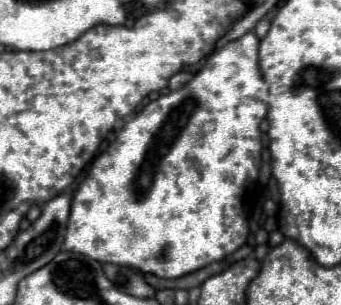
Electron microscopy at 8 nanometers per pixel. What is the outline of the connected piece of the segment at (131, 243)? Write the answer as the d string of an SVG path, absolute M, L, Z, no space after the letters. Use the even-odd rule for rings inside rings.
M247 32L245 36L241 36L241 38L225 44L223 48L215 50L209 56L207 64L183 88L159 96L157 100L149 102L133 120L129 120L125 124L125 128L117 134L117 138L107 146L107 150L101 152L91 162L87 176L83 178L79 188L75 190L63 248L71 250L71 252L85 254L85 256L89 256L97 262L111 262L111 264L119 264L119 266L131 266L131 268L137 268L145 274L157 274L161 278L179 278L183 274L191 274L191 272L201 270L211 262L219 262L225 256L239 250L247 242L247 234L249 234L247 216L245 216L239 192L243 190L243 186L247 182L257 180L257 176L259 176L259 166L261 166L261 132L259 132L259 124L267 114L267 104L261 98L261 96L267 94L267 84L261 78L257 56L259 56L259 38L253 32ZM199 144L203 146L201 154L197 152Z

